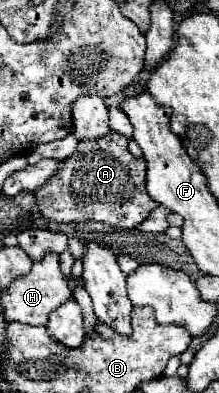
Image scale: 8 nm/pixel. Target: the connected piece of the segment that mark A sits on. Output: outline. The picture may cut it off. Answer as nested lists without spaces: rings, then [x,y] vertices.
[[[110,133],[100,139],[80,139],[76,153],[36,191],[40,213],[50,221],[98,221],[120,229],[136,229],[158,203],[144,187],[146,163],[128,153],[128,137]]]

